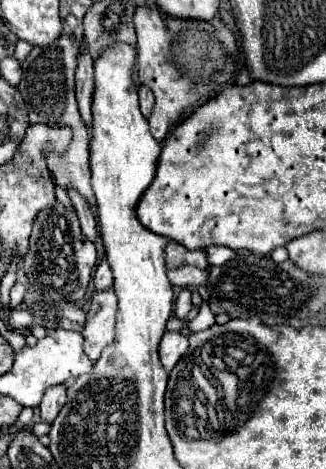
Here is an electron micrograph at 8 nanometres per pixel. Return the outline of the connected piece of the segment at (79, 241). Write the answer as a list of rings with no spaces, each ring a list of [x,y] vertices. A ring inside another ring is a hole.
[[[56,201],[52,207],[42,209],[36,215],[30,235],[30,247],[22,261],[22,271],[36,291],[48,297],[64,297],[64,301],[68,303],[78,303],[88,291],[94,265],[94,243],[84,237],[74,209],[68,209],[60,201]]]

